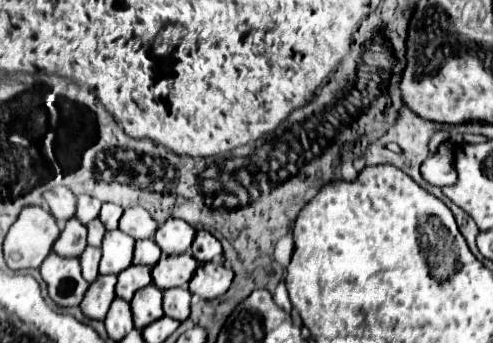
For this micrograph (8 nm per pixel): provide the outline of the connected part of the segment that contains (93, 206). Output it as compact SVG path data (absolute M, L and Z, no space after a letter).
M77 195L77 211L75 211L75 217L87 225L91 219L95 219L99 215L99 209L101 209L101 201L95 199L95 197L89 197L89 195Z

